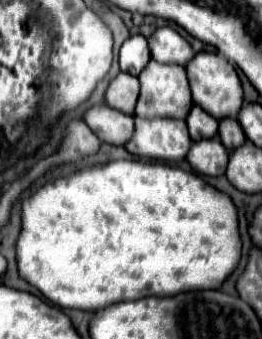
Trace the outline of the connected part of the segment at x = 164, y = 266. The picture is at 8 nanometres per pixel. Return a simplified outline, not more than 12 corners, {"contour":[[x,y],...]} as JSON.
{"contour":[[85,167],[23,201],[17,265],[63,309],[219,289],[233,199]]}

